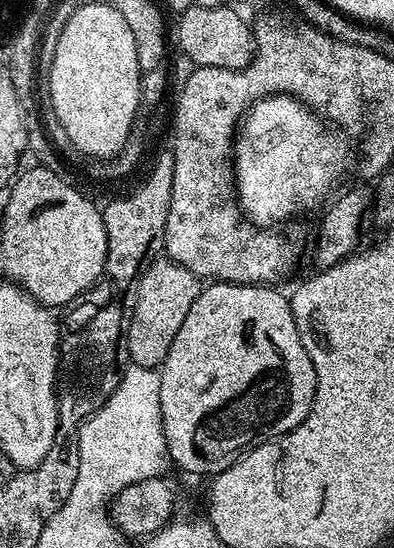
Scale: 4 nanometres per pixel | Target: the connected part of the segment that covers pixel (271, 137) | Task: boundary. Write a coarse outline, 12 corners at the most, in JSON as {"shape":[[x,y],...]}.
{"shape":[[291,95],[243,116],[235,194],[271,229],[322,208],[351,143]]}

